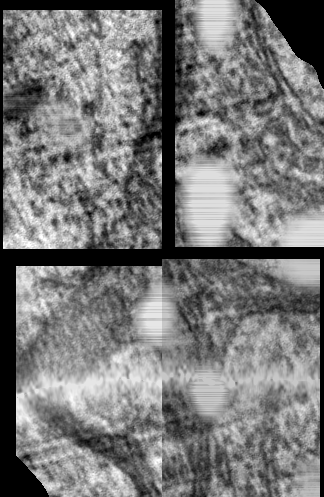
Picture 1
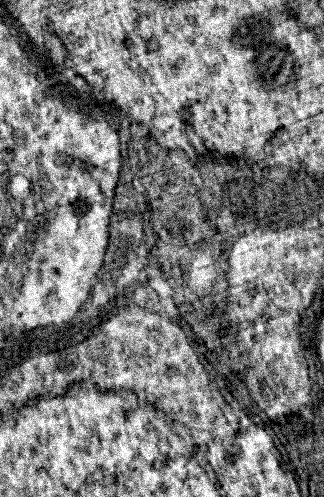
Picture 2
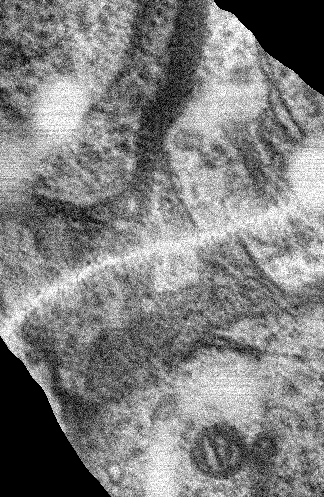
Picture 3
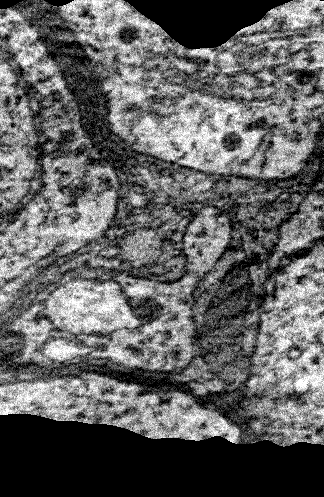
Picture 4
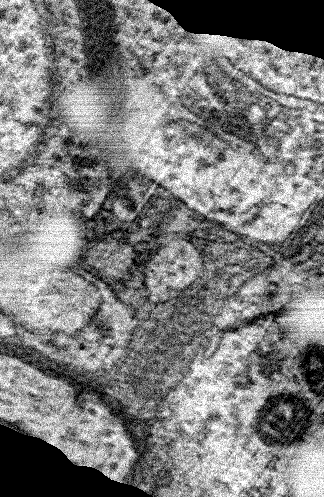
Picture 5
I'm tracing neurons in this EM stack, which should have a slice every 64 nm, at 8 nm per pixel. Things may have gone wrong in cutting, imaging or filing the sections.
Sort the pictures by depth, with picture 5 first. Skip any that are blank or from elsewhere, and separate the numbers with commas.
5, 4, 3, 2, 1

